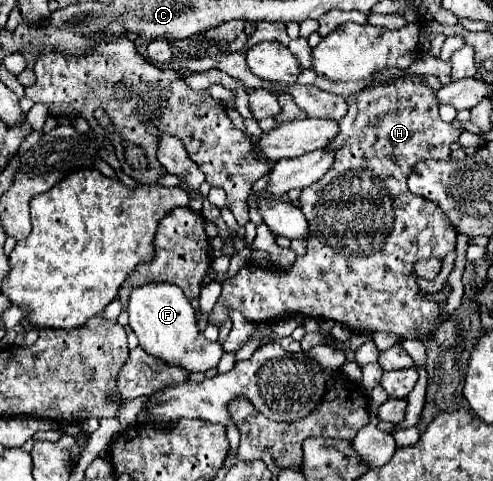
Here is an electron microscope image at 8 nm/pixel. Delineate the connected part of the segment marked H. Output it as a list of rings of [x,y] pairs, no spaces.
[[[403,75],[395,83],[365,89],[347,97],[349,111],[339,121],[339,135],[329,143],[335,149],[335,161],[331,169],[317,183],[305,187],[299,197],[301,211],[309,223],[307,253],[297,257],[295,263],[283,271],[279,271],[277,265],[263,269],[247,263],[241,267],[235,277],[223,281],[221,297],[209,313],[211,325],[221,327],[229,321],[231,309],[243,311],[243,315],[253,323],[269,323],[285,313],[301,313],[313,319],[333,319],[337,323],[345,323],[345,327],[355,333],[391,331],[403,339],[423,339],[433,335],[441,347],[455,345],[457,323],[451,319],[437,323],[437,313],[443,305],[421,297],[423,293],[415,283],[413,265],[419,259],[443,259],[455,249],[457,233],[439,205],[409,191],[407,177],[419,161],[449,159],[449,147],[459,139],[461,129],[441,121],[437,99],[433,91],[421,83],[421,79],[421,75]]]

